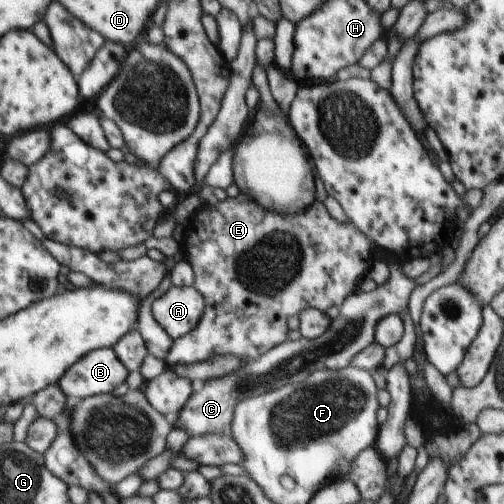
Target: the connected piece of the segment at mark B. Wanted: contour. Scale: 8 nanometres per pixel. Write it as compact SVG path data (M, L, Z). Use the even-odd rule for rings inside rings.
M99 348L74 363L57 382L66 395L68 405L100 393L112 393L126 383L130 371L116 356L113 348Z

